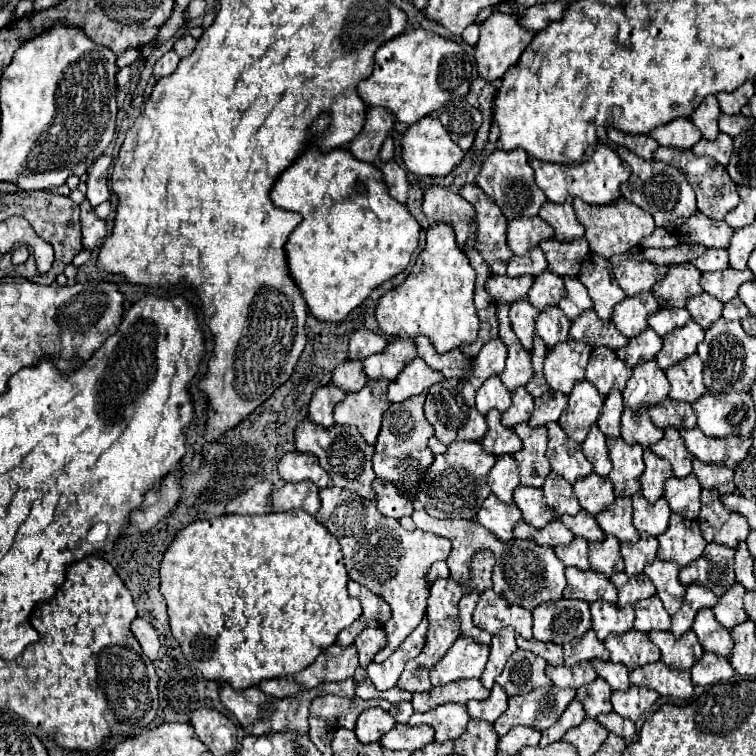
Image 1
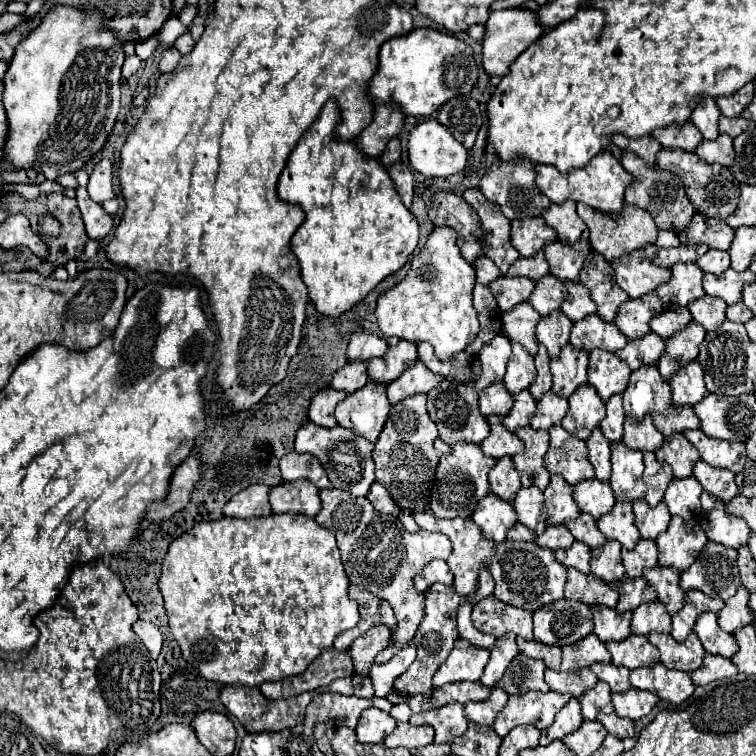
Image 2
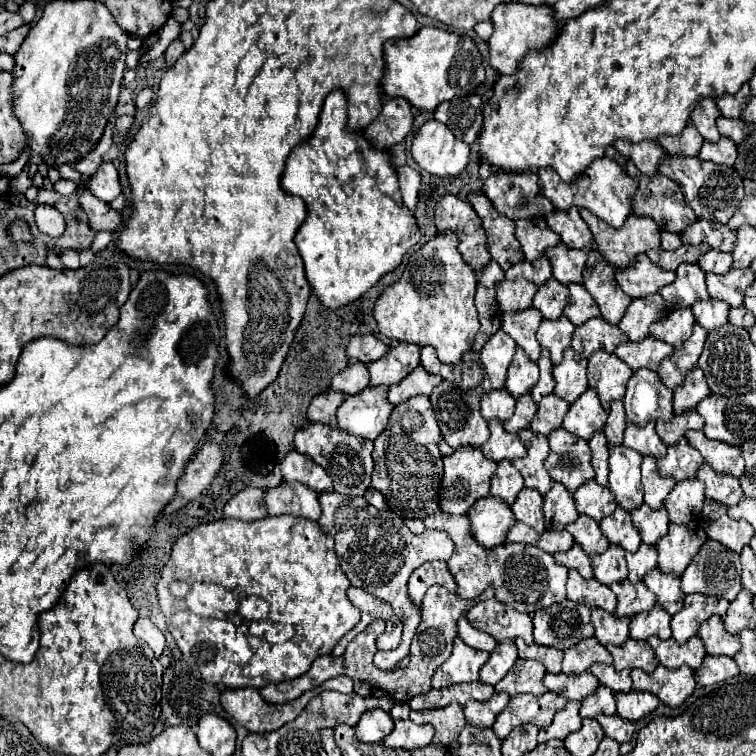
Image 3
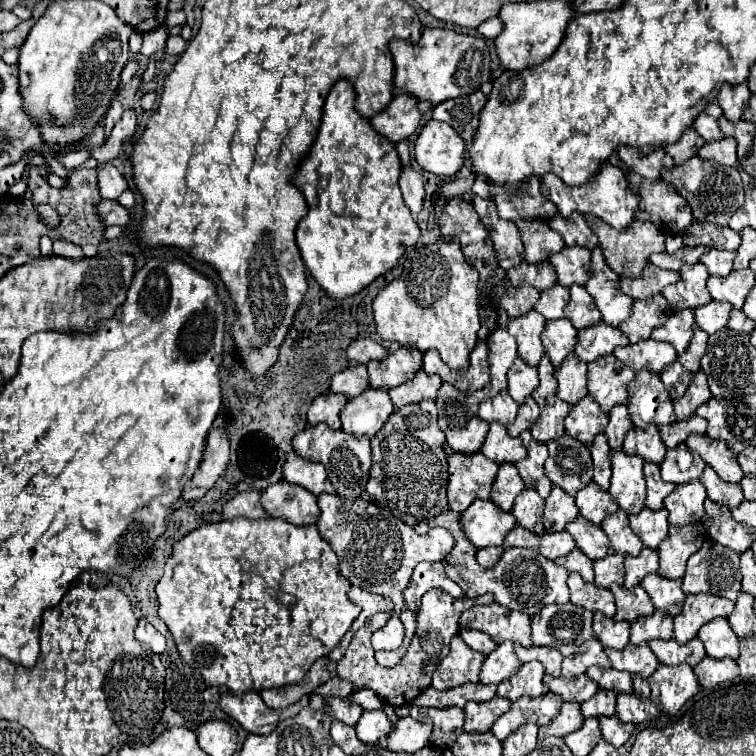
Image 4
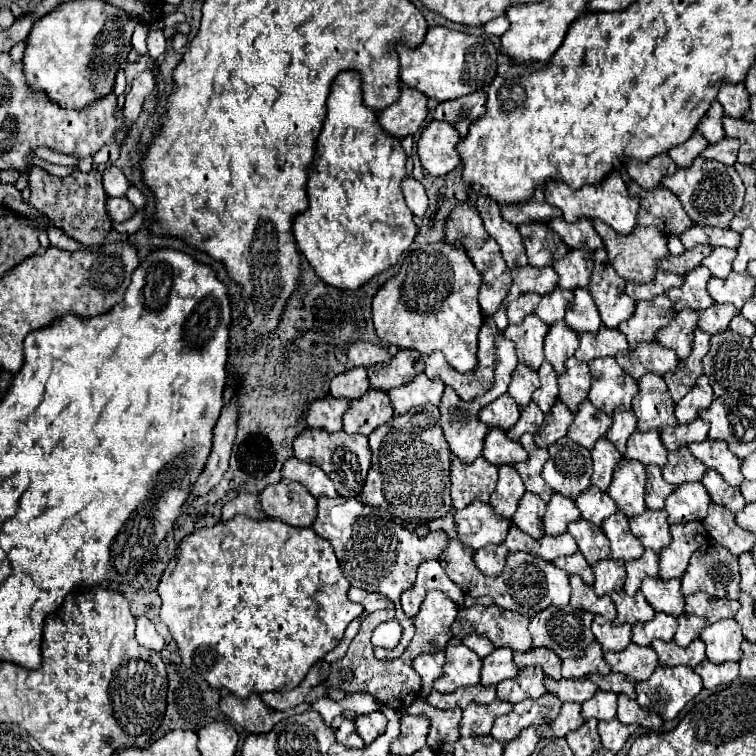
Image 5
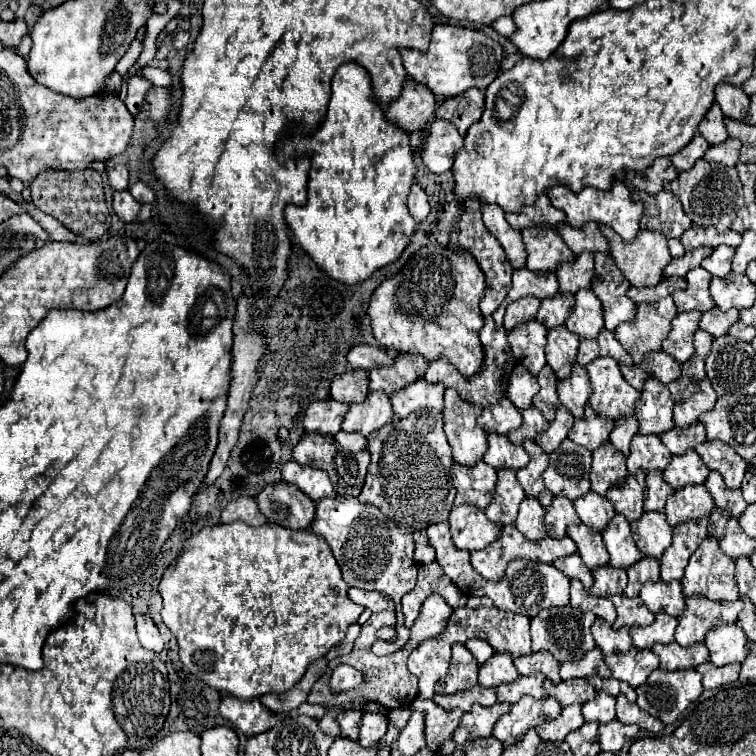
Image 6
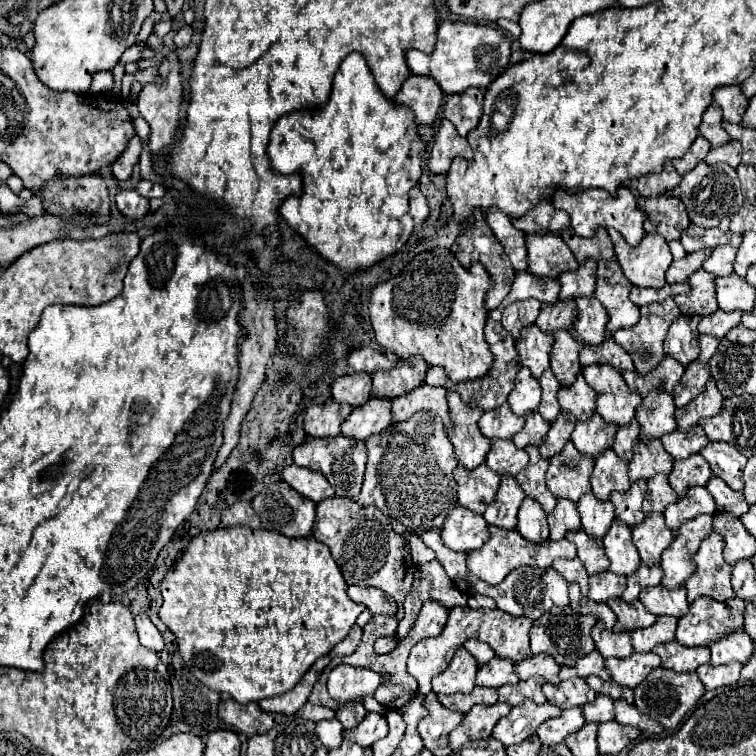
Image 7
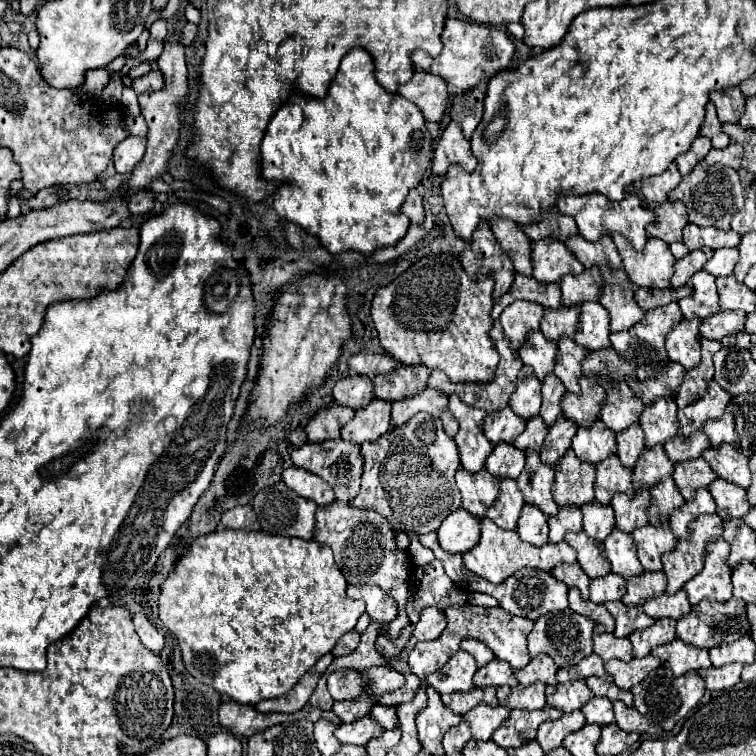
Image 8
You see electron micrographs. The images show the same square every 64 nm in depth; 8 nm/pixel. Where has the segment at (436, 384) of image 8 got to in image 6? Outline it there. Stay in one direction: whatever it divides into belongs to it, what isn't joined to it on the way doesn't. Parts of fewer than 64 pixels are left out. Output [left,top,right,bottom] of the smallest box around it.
[424,358,468,392]

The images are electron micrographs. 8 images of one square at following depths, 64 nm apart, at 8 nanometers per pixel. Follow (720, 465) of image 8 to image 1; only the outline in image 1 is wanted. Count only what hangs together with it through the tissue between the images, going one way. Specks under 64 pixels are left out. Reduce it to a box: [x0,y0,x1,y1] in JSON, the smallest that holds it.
[680,428,752,468]

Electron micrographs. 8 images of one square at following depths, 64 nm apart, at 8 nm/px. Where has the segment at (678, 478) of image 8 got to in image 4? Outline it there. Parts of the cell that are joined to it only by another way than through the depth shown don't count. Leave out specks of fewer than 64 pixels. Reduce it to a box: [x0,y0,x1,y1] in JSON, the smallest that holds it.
[660,444,704,484]

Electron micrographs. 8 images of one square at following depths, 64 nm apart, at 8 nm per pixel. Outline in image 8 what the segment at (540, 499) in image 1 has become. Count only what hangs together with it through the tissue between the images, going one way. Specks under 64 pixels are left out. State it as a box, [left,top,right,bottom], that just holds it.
[518,504,548,546]

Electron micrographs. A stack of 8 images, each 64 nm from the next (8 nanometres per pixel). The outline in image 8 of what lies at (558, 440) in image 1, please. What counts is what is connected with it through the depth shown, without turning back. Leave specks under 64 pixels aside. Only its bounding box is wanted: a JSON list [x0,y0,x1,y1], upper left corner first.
[552,448,596,506]

